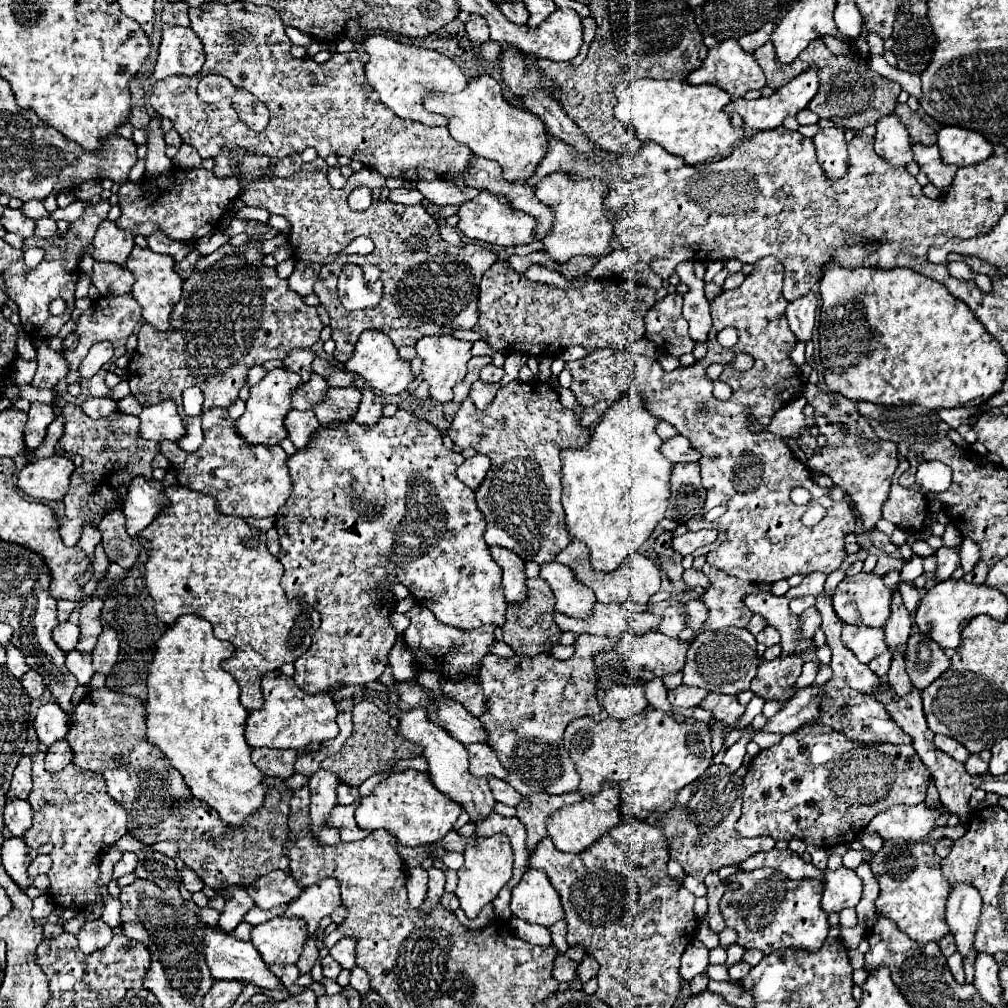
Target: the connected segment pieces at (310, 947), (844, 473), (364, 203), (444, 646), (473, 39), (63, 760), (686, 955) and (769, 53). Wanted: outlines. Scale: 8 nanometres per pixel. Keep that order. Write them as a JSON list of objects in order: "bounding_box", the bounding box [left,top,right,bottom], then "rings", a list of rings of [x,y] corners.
[{"bounding_box":[296,937,318,975],"rings":[[[310,937],[308,941],[306,941],[306,945],[304,945],[304,951],[302,951],[302,955],[300,955],[300,959],[296,961],[296,967],[300,969],[300,975],[304,975],[304,973],[310,973],[310,969],[314,967],[314,963],[316,963],[316,959],[318,959],[318,947],[316,947],[316,937]]]},{"bounding_box":[804,383,898,531],"rings":[[[812,383],[804,385],[804,397],[814,407],[816,425],[826,437],[826,447],[822,447],[816,457],[812,455],[808,459],[808,469],[828,475],[834,485],[850,495],[862,519],[864,531],[876,529],[876,523],[882,517],[882,505],[888,499],[890,479],[898,467],[898,445],[876,437],[870,423],[856,423],[856,405],[850,399],[844,399],[842,395],[830,391],[822,391],[818,385]]]},{"bounding_box":[348,190,371,211],"rings":[[[371,190],[355,191],[348,197],[348,204],[355,211],[364,211],[371,205]]]},{"bounding_box":[404,605,496,717],"rings":[[[414,605],[408,611],[408,615],[410,615],[412,623],[404,631],[404,643],[412,651],[420,669],[438,673],[444,695],[462,703],[470,715],[480,717],[486,711],[486,699],[480,691],[478,663],[484,655],[490,653],[496,627],[488,625],[488,627],[478,627],[472,631],[464,631],[460,627],[448,627],[448,625],[440,623],[436,619],[436,615],[432,615],[432,611],[428,611],[428,607],[424,607],[424,605]]]},{"bounding_box":[466,15,488,45],"rings":[[[472,15],[466,23],[466,33],[472,45],[482,45],[488,41],[488,23],[480,15]]]},{"bounding_box":[46,739,72,771],"rings":[[[66,739],[58,741],[56,745],[50,745],[46,751],[46,771],[62,771],[72,761],[72,747]]]},{"bounding_box":[680,941,708,983],"rings":[[[692,941],[684,953],[682,953],[682,965],[680,965],[680,975],[688,983],[692,977],[704,973],[708,967],[708,949],[700,941]]]},{"bounding_box":[754,39,900,129],"rings":[[[814,39],[792,63],[784,65],[784,63],[776,63],[776,51],[772,47],[772,43],[768,41],[766,45],[762,45],[760,49],[756,49],[754,59],[758,61],[758,65],[762,67],[766,79],[768,79],[768,87],[778,89],[790,82],[794,77],[800,75],[802,71],[806,71],[810,65],[818,67],[818,75],[820,75],[820,87],[816,97],[810,101],[808,109],[818,113],[824,119],[834,121],[834,125],[844,127],[844,129],[864,129],[868,125],[876,125],[878,119],[882,119],[884,115],[890,115],[898,103],[898,95],[900,95],[900,85],[874,73],[870,69],[870,59],[860,55],[858,51],[854,53],[854,57],[848,55],[834,55],[822,39]]]}]

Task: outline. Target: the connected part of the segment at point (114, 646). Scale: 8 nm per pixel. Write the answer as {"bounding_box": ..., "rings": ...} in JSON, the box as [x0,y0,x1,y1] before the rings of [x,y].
{"bounding_box":[92,627,118,675],"rings":[[[112,627],[102,629],[102,633],[98,635],[98,645],[92,651],[92,657],[94,657],[94,669],[98,673],[108,675],[118,657],[118,637]]]}

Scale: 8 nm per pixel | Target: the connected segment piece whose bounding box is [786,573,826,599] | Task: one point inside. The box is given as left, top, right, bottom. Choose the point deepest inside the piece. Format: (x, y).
(813, 584)

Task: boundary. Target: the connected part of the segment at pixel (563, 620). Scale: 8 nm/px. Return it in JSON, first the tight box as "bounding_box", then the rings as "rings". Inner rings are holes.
{"bounding_box":[554,603,660,639],"rings":[[[596,603],[592,609],[592,615],[588,619],[574,619],[566,617],[558,611],[554,611],[554,621],[560,627],[560,631],[572,631],[576,635],[590,633],[590,635],[602,635],[610,639],[620,639],[622,633],[646,633],[654,631],[660,623],[660,617],[648,611],[632,613],[624,609],[622,605],[604,605]]]}

